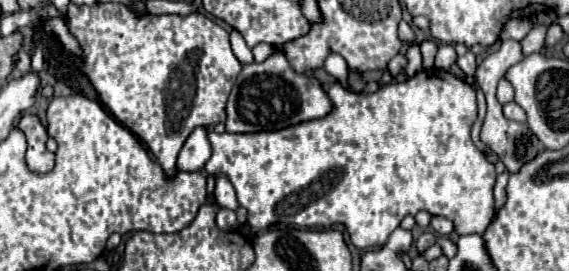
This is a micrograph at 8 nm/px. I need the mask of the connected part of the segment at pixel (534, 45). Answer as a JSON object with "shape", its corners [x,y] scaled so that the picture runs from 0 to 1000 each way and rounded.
{"shape":[[[946,92],[938,114],[931,114],[931,129],[924,129],[924,137],[917,144],[917,188],[921,188],[921,203],[953,188],[953,166],[956,166],[956,122],[960,122],[960,114],[963,114],[963,96]]]}

